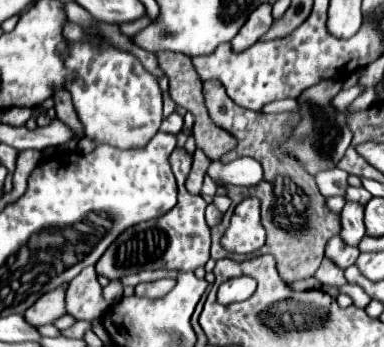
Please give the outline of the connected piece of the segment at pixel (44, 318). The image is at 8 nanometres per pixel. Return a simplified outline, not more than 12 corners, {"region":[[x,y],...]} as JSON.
{"region":[[65,287],[27,309],[27,323],[53,323],[65,315]]}

